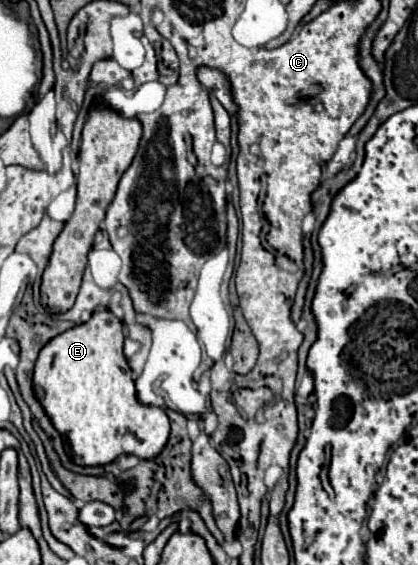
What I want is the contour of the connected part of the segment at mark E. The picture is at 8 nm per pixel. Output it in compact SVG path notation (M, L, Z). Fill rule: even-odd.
M99 311L99 313L93 313L91 319L83 325L77 325L65 333L61 333L59 337L53 337L39 353L39 361L35 363L35 377L33 377L33 393L35 397L39 399L45 415L51 419L53 427L59 431L59 435L65 439L67 443L67 449L69 449L69 455L73 459L73 463L77 465L83 465L83 467L97 467L97 465L107 465L107 463L113 463L119 455L135 455L139 459L155 459L163 447L167 445L167 439L169 439L169 419L167 419L167 413L159 407L149 407L149 405L143 405L139 403L139 399L135 397L135 383L133 383L133 375L131 375L131 369L127 365L127 359L123 357L123 325L119 323L119 319L111 313L111 311Z

